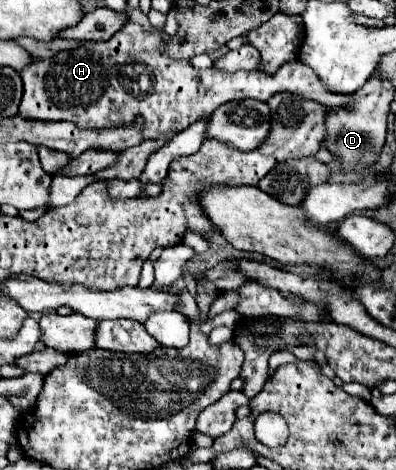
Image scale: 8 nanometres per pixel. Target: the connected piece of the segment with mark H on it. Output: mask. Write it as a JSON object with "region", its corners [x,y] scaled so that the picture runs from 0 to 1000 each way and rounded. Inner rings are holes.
{"region":[[[321,47],[301,68],[290,68],[285,81],[265,89],[210,89],[210,98],[149,111],[129,123],[93,123],[73,140],[53,149],[53,166],[63,179],[58,213],[48,221],[48,247],[78,251],[78,255],[174,255],[189,260],[199,272],[215,277],[250,277],[250,272],[301,272],[301,268],[346,268],[361,285],[361,294],[402,294],[412,281],[442,272],[467,277],[513,247],[528,247],[548,226],[583,217],[583,213],[654,213],[674,217],[689,200],[705,196],[735,196],[745,204],[801,213],[816,226],[871,226],[886,204],[851,209],[851,200],[831,200],[806,174],[801,162],[780,149],[780,140],[760,132],[725,132],[715,136],[694,157],[669,153],[568,153],[553,145],[518,145],[497,149],[482,128],[442,128],[412,111],[412,98],[422,85],[391,68],[366,64],[361,55],[341,47]],[[346,251],[361,251],[361,264],[346,264]]]}

